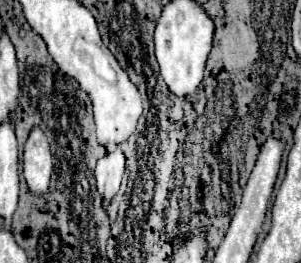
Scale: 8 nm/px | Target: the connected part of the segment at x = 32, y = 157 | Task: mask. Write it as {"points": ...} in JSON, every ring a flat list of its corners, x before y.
{"points":[[35,128,29,134,29,140,27,140,25,152,23,152,23,176,25,176,27,186,33,196,47,194,51,172,53,172,53,164,51,164,49,142,47,142,45,134,39,128]]}

